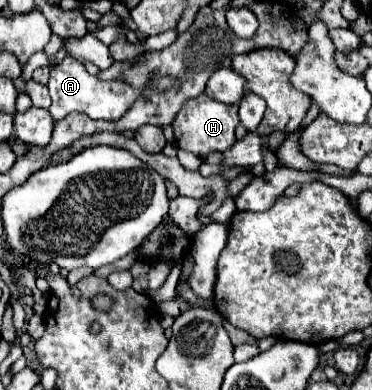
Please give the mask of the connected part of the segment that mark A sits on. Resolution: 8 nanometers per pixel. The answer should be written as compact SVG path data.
M70 56L50 70L48 88L52 98L48 112L52 114L54 120L62 120L70 112L86 112L94 120L118 120L138 98L138 92L132 86L126 86L124 82L118 80L102 82L96 76L90 76L86 68L80 62L74 62L74 58Z

